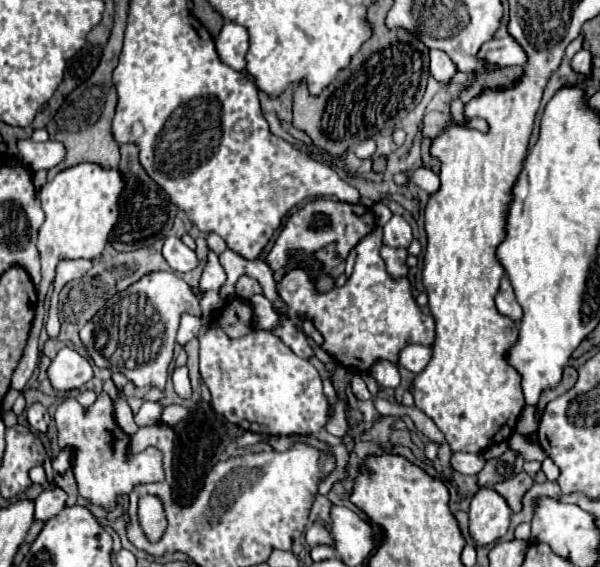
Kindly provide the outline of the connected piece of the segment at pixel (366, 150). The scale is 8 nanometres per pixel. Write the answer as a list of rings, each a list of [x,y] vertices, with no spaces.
[[[363,140],[357,148],[355,148],[355,154],[357,158],[365,160],[365,158],[371,158],[375,154],[375,140]]]

